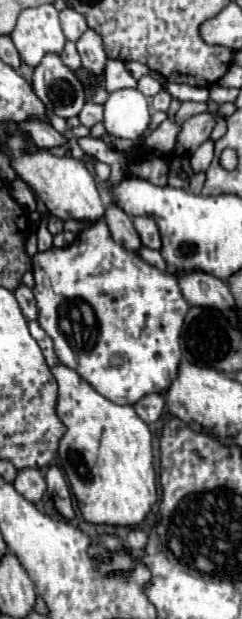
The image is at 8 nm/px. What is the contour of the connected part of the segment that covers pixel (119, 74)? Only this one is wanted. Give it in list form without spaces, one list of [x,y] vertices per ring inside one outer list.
[[[108,60],[104,76],[106,76],[104,88],[108,92],[120,90],[120,88],[134,88],[136,86],[136,80],[130,76],[130,72],[126,70],[126,66],[120,60]]]

